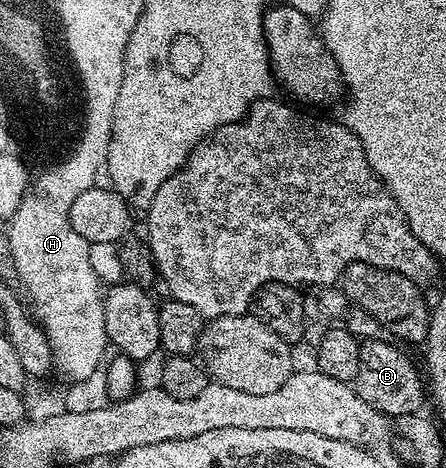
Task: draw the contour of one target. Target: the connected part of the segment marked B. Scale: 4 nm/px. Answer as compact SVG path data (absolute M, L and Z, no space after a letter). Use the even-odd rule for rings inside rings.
M387 339L369 340L361 343L360 357L358 358L358 374L354 387L358 395L363 398L375 412L380 412L389 418L407 418L421 411L426 398L426 384L422 379L422 372L416 369L416 364L403 352L403 347ZM400 347L400 348L395 348ZM420 376L421 380L420 381Z

